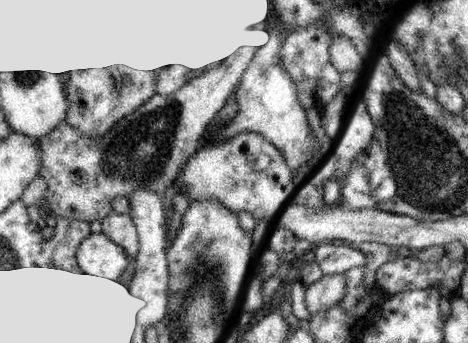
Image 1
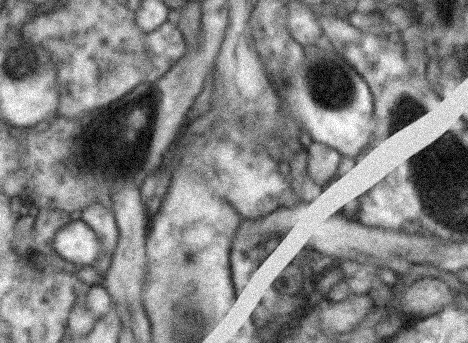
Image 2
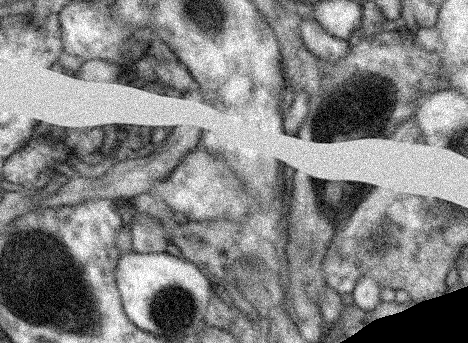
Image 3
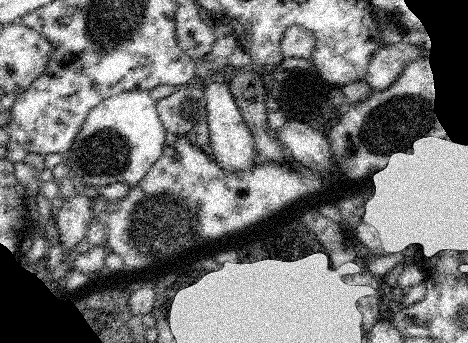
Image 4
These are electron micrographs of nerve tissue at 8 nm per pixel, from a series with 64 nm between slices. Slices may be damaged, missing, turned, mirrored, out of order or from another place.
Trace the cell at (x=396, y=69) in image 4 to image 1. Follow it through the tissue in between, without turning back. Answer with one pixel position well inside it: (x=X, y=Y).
(x=262, y=340)

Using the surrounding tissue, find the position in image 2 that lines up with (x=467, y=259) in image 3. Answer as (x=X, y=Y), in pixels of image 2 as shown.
(x=48, y=1)

